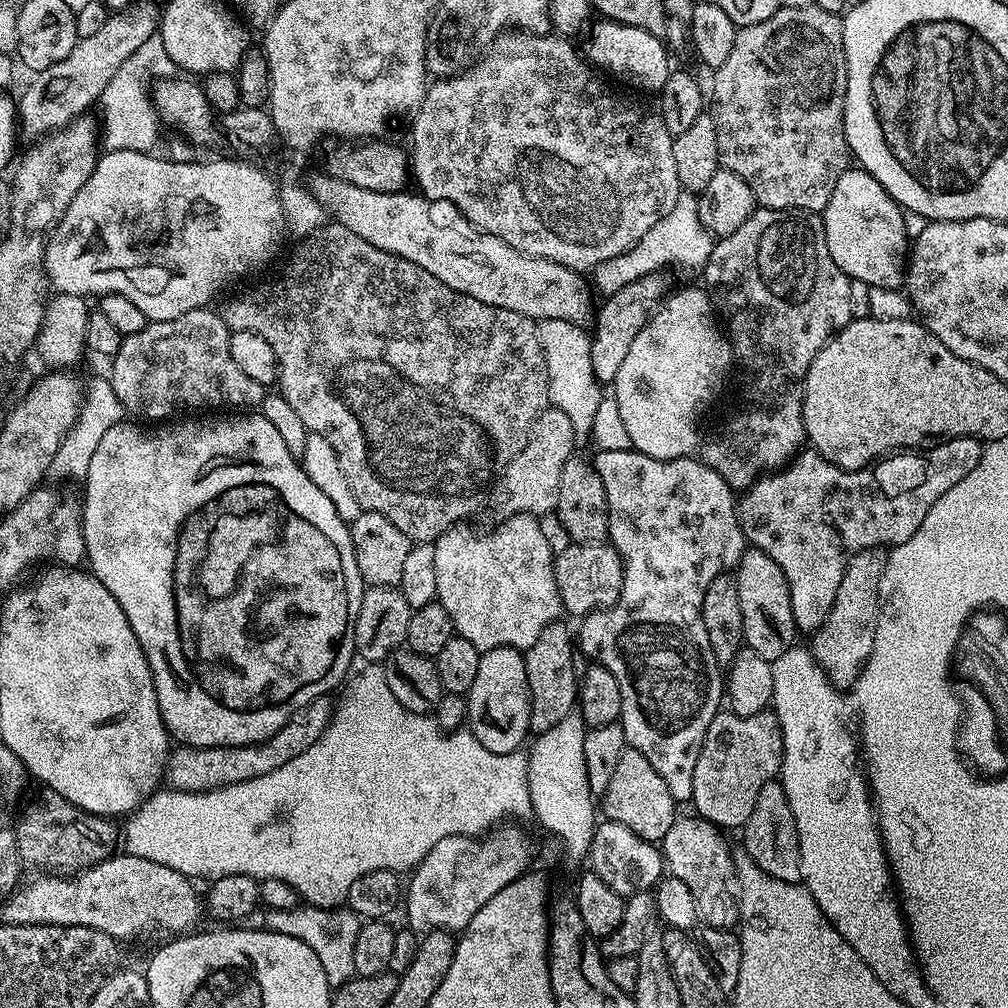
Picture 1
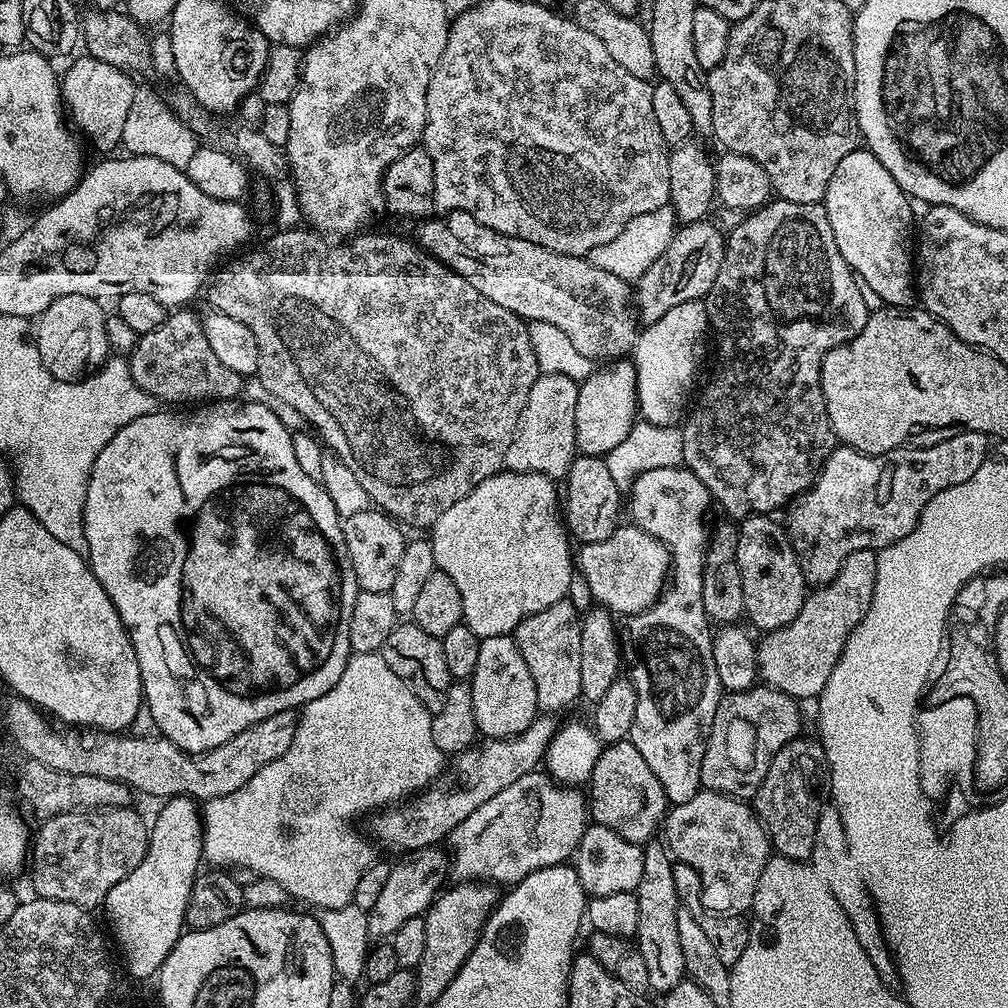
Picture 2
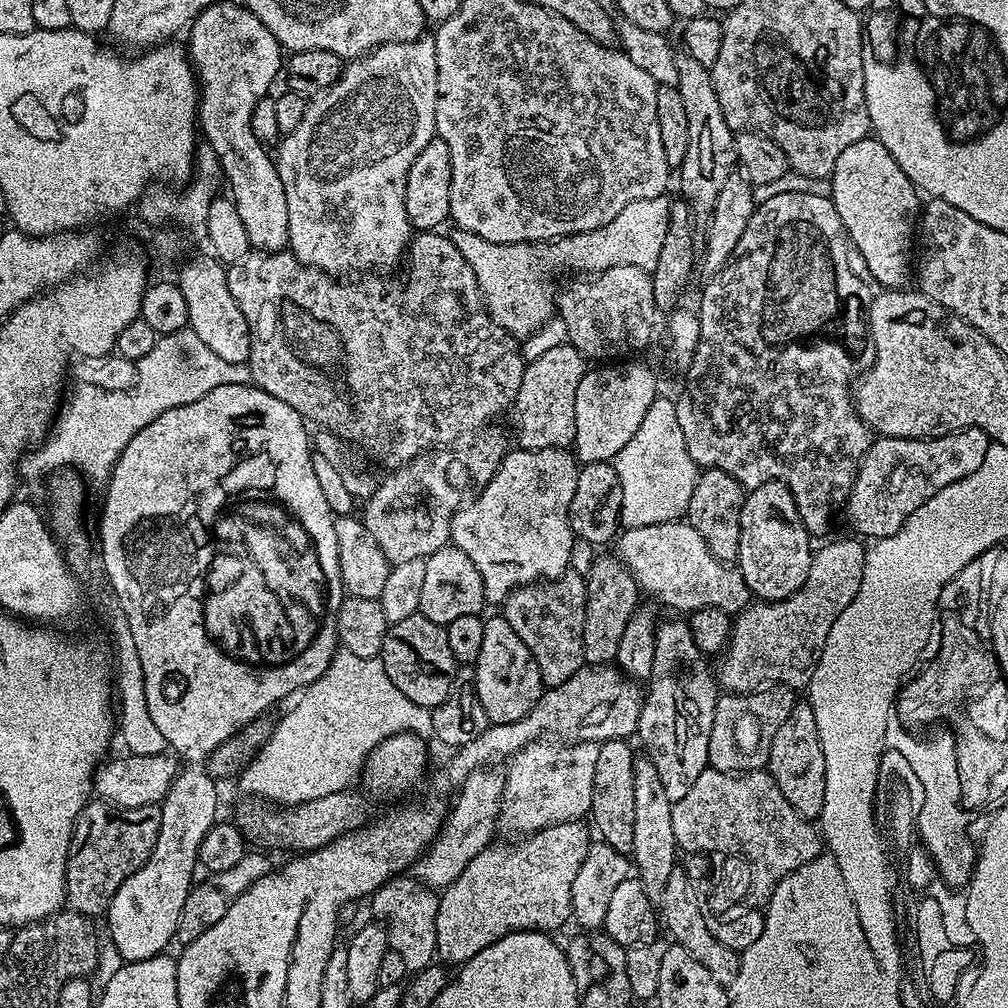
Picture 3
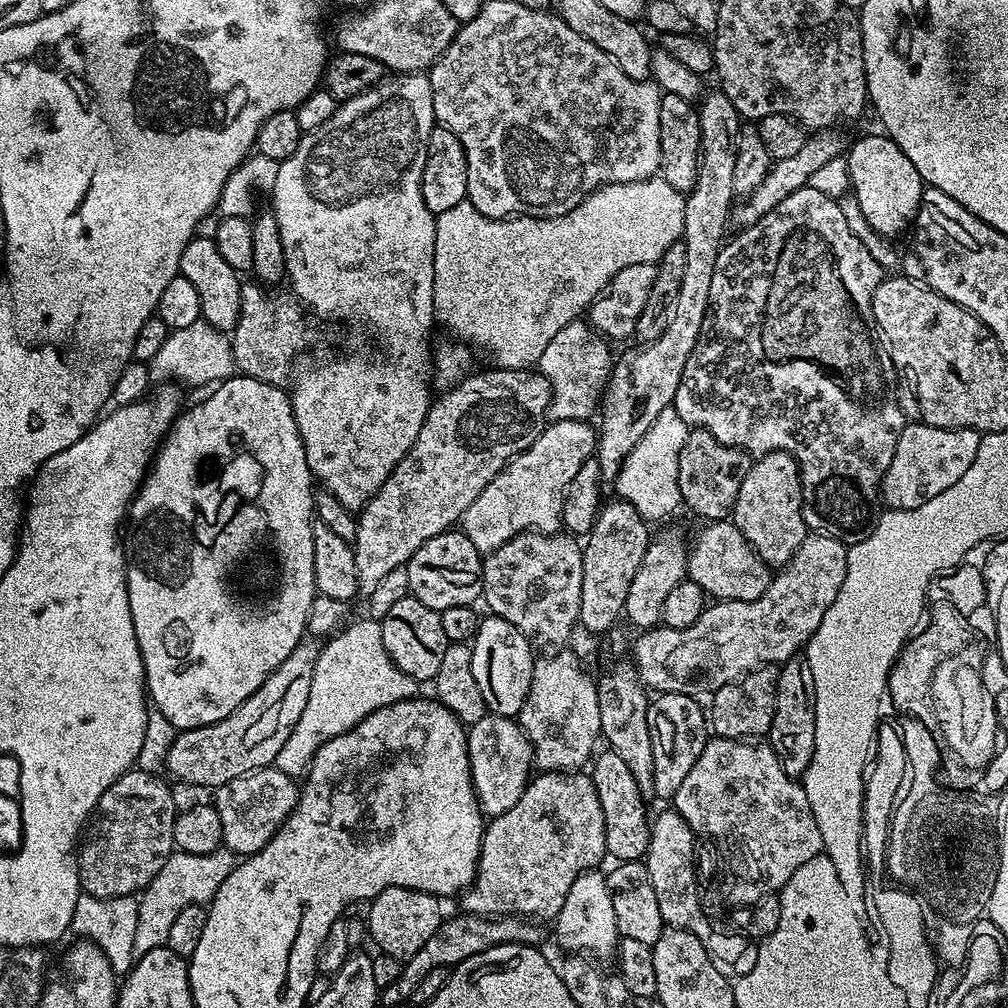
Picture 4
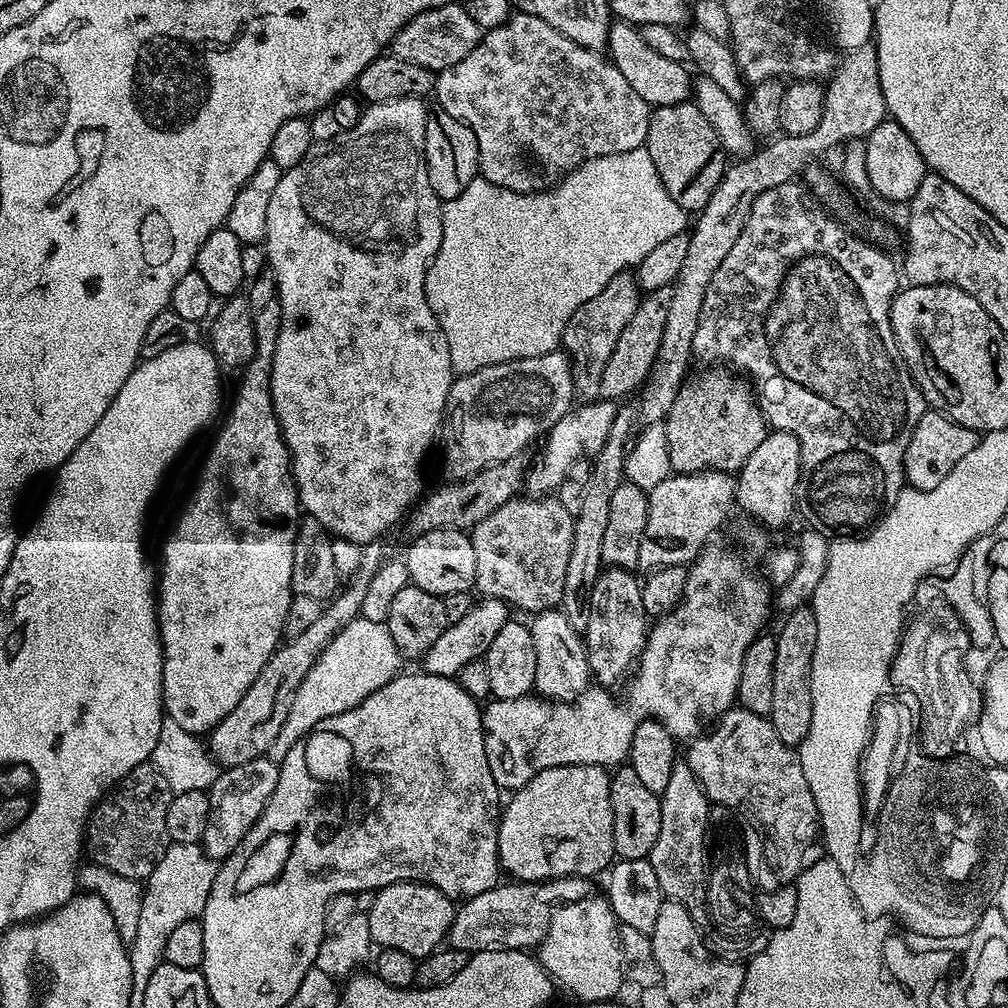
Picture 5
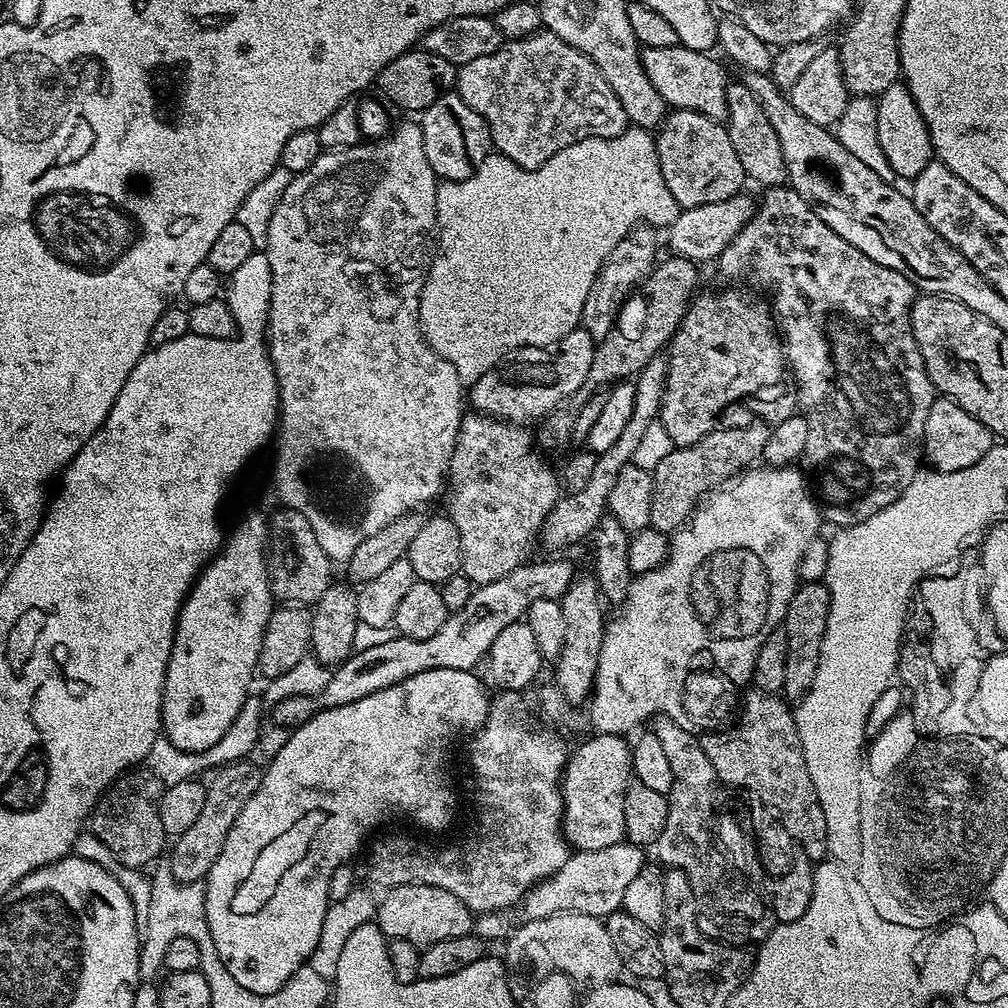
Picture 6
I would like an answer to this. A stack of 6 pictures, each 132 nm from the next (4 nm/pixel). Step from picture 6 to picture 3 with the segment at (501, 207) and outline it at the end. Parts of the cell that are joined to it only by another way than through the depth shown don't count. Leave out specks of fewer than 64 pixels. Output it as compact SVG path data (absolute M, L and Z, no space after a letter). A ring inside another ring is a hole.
M664 196L658 198L646 198L642 202L630 202L630 206L626 206L626 210L622 210L622 214L618 214L618 218L614 218L614 222L606 222L606 226L602 226L598 230L590 230L582 234L574 236L564 236L561 240L549 240L538 244L495 244L494 242L486 242L486 238L478 238L478 234L470 234L469 232L457 231L454 236L455 244L462 252L462 258L466 258L466 262L470 264L470 270L474 270L474 278L478 278L478 287L484 296L484 304L488 308L488 313L494 318L494 322L498 322L498 326L502 326L517 338L523 338L534 334L545 324L546 321L553 319L554 313L558 308L558 288L552 285L552 279L555 278L556 272L572 272L568 274L599 274L610 270L614 266L638 266L639 268L652 269L658 262L658 254L662 251L662 241L666 238L666 226L668 225L668 206L669 201Z

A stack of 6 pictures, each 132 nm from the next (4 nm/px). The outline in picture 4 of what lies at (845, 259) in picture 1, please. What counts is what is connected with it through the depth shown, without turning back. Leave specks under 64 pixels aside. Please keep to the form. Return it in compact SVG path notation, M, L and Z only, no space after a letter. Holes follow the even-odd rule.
M886 134L880 136L864 136L861 140L851 141L850 147L846 152L846 161L848 160L848 180L852 183L850 188L851 195L856 197L858 206L862 206L862 214L866 222L874 231L882 237L893 238L899 232L909 231L910 225L915 221L916 211L920 208L920 199L925 190L925 183L920 179L918 170L914 170L914 162L898 150L898 146Z

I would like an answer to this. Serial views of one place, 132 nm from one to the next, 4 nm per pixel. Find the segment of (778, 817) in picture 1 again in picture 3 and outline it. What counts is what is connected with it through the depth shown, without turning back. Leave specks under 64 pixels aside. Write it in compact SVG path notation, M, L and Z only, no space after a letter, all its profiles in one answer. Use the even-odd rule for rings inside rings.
M798 702L794 710L790 710L790 718L778 726L778 734L774 734L774 742L768 751L766 771L772 775L774 782L778 782L782 798L786 798L786 802L790 802L800 816L810 821L819 817L826 798L826 758L822 754L818 721L814 719L811 704Z

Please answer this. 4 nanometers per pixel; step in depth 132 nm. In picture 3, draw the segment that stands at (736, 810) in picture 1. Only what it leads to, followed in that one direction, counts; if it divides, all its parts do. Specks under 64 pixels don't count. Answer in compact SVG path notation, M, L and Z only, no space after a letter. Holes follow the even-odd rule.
M775 684L757 692L721 695L716 701L714 726L710 730L709 765L719 772L734 772L737 774L763 769L768 762L768 751L774 742L774 734L778 734L778 726L782 726L782 722L786 722L786 718L790 718L790 710L794 710L797 703L797 693L784 684Z

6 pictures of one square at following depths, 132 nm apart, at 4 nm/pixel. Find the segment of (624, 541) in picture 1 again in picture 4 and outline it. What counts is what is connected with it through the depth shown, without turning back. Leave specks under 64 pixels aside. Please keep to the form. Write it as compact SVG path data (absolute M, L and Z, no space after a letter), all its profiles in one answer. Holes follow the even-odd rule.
M666 692L657 695L648 705L650 746L654 746L654 790L656 796L665 802L671 801L678 786L682 786L686 774L690 774L694 762L698 762L698 754L702 754L704 744L710 738L705 709L702 704L700 708L694 697L687 692Z

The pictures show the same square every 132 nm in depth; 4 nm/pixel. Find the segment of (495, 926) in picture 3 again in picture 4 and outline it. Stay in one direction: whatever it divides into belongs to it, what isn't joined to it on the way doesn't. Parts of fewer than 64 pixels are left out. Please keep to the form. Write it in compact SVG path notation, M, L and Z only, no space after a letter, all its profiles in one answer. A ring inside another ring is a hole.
M580 770L533 775L518 802L506 814L487 821L476 876L462 896L463 911L484 917L515 914L536 922L555 921L574 878L593 871L605 856L602 802L598 802L591 775Z

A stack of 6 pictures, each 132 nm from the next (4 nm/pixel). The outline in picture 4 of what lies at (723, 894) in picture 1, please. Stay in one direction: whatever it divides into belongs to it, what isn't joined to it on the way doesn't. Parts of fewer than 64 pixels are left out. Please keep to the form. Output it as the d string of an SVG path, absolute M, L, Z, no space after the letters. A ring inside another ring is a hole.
M713 735L705 742L702 754L698 754L698 762L694 762L682 786L678 786L672 795L671 803L697 837L707 838L712 832L740 832L740 836L752 844L752 852L760 856L760 864L764 864L768 880L772 880L772 884L777 884L779 888L784 887L798 866L810 862L810 858L824 851L822 834L818 830L818 822L814 822L814 810L810 810L810 798L806 798L803 783L782 770L778 754L767 742L731 740Z

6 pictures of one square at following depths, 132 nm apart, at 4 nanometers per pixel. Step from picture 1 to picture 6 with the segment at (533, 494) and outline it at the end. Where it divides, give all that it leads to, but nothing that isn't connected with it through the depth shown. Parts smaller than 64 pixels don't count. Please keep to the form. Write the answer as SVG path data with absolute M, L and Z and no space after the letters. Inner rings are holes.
M643 222L637 224L628 231L626 238L622 238L622 242L618 242L618 246L614 246L614 250L610 250L610 258L606 258L598 270L594 286L590 286L590 294L586 294L586 306L582 306L582 326L598 342L616 326L622 306L656 267L656 236L657 229Z

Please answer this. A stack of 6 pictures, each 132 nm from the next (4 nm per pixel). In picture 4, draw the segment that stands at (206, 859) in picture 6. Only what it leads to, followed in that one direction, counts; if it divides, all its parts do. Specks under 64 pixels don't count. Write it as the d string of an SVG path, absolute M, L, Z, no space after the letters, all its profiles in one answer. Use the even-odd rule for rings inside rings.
M269 766L242 774L242 778L234 778L234 782L226 782L215 789L214 796L218 818L222 818L223 847L243 858L262 850L262 846L266 846L266 842L270 842L277 830L288 821L296 809L298 784L281 768Z

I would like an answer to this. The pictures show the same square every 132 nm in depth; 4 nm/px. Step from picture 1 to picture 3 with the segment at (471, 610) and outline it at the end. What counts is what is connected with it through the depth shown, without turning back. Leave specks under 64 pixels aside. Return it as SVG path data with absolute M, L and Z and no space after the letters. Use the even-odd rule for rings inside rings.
M517 447L501 460L494 478L490 478L482 491L454 514L451 543L474 562L475 569L482 576L484 598L489 605L503 605L505 598L523 584L557 580L569 571L574 537L568 511L577 482L578 461L568 448L530 450Z

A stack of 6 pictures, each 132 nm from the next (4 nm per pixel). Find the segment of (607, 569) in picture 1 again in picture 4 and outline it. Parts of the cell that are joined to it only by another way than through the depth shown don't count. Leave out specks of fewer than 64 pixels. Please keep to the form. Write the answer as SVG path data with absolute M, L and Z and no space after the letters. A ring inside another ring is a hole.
M731 519L714 520L703 525L704 529L691 541L688 549L688 575L713 601L737 600L750 602L762 598L774 579L773 569L746 542Z

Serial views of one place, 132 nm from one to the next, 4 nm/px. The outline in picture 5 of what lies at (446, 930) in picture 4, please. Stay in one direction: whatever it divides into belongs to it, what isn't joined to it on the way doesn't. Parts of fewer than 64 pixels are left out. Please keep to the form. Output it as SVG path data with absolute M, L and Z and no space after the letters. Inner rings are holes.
M560 876L558 879L538 883L507 883L497 884L457 907L454 922L446 937L449 947L469 954L487 952L490 949L523 951L531 949L530 946L537 947L548 928L550 911L570 902L584 900L592 892L591 881L580 876Z

